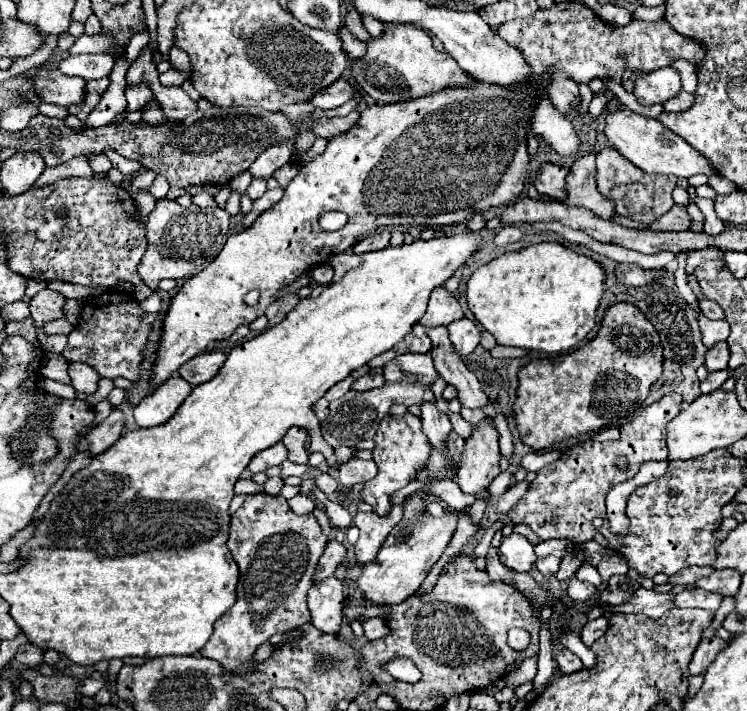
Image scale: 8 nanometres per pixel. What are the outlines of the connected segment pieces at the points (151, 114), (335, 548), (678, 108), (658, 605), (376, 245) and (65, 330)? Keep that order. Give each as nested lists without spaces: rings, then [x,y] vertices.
[[[150,100],[146,106],[144,106],[144,116],[142,116],[144,122],[148,124],[162,124],[166,120],[166,116],[162,114],[160,110],[160,104],[156,100]]]
[[[330,540],[330,542],[326,544],[322,556],[320,556],[318,566],[316,566],[314,582],[320,582],[320,580],[324,580],[324,578],[328,578],[328,576],[334,576],[336,568],[344,562],[344,558],[346,558],[346,548],[344,548],[340,542]]]
[[[682,90],[678,96],[674,96],[672,100],[668,100],[668,102],[664,104],[664,110],[666,110],[666,112],[684,112],[684,110],[688,110],[692,104],[694,104],[694,96]]]
[[[640,588],[632,596],[632,600],[626,604],[614,608],[606,607],[606,609],[623,614],[641,613],[648,618],[660,618],[676,606],[676,604],[672,604],[672,598],[674,598],[672,592],[656,592],[656,590]]]
[[[382,230],[382,232],[376,232],[376,234],[366,236],[352,250],[354,250],[354,254],[364,254],[364,252],[370,252],[370,250],[382,250],[388,244],[390,244],[390,232],[388,230]]]
[[[66,318],[52,320],[52,322],[44,324],[44,332],[46,332],[46,334],[70,334],[72,330],[74,330],[74,326],[72,326]]]

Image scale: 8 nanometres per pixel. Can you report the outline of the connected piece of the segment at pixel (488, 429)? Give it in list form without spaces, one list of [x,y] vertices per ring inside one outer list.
[[[490,418],[472,426],[472,436],[464,444],[464,458],[460,458],[456,482],[462,492],[488,498],[488,484],[500,474],[498,430]]]

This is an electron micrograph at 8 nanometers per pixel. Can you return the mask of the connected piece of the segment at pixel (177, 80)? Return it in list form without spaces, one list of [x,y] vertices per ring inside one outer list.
[[[170,68],[168,72],[160,74],[162,86],[180,86],[184,80],[188,80],[188,72],[182,72],[182,70],[176,70],[176,68]]]

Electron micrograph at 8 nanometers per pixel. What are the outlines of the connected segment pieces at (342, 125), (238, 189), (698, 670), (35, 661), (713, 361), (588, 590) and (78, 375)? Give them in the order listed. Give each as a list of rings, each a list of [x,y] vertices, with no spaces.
[[[350,112],[344,118],[320,118],[320,120],[310,124],[310,130],[314,132],[316,138],[320,136],[320,138],[328,140],[328,138],[332,138],[336,134],[342,134],[342,132],[350,130],[358,122],[358,118],[360,118],[358,112]]]
[[[246,170],[246,172],[242,172],[242,174],[240,174],[236,180],[232,180],[232,182],[230,182],[230,186],[232,186],[232,190],[234,190],[236,194],[244,196],[246,188],[250,186],[250,182],[252,182],[252,176],[250,176],[250,172]]]
[[[714,637],[712,639],[703,639],[696,648],[692,660],[690,660],[690,666],[688,666],[688,674],[690,676],[700,676],[708,670],[708,666],[712,664],[714,656],[726,646],[724,640]]]
[[[24,644],[16,652],[16,660],[28,668],[36,668],[42,662],[42,654],[44,652],[40,648],[36,648],[34,644]]]
[[[722,340],[722,342],[716,342],[708,354],[706,354],[706,368],[710,372],[714,370],[724,370],[728,368],[728,360],[730,360],[730,350],[728,350],[728,344]]]
[[[570,578],[570,584],[568,584],[568,596],[574,600],[574,602],[584,602],[588,598],[592,598],[596,594],[596,586],[590,584],[590,582],[580,582],[576,578]]]
[[[68,362],[68,374],[70,374],[70,380],[72,380],[72,388],[74,388],[78,394],[92,396],[92,394],[98,390],[100,374],[98,374],[96,370],[88,368],[86,364]]]

